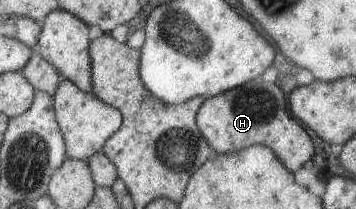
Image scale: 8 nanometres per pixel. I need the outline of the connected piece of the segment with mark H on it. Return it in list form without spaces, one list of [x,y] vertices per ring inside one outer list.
[[[260,76],[206,98],[195,114],[195,123],[214,154],[235,153],[250,145],[261,144],[268,147],[292,174],[314,153],[310,137],[296,119],[290,117],[284,93],[275,84],[263,82]]]

